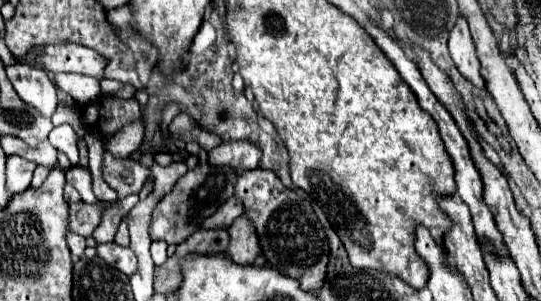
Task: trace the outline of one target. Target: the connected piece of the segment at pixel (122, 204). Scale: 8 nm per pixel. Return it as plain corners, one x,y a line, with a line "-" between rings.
130,194
130,196
126,196
124,200
120,200
114,208
110,208
110,210
104,214
100,226
94,230
92,238
94,238
98,244
100,244
100,242
112,242
112,240
114,240
114,234
116,234
116,230
118,230
118,226
120,226
120,220
128,214
128,210
130,210
136,202
138,202
138,194

